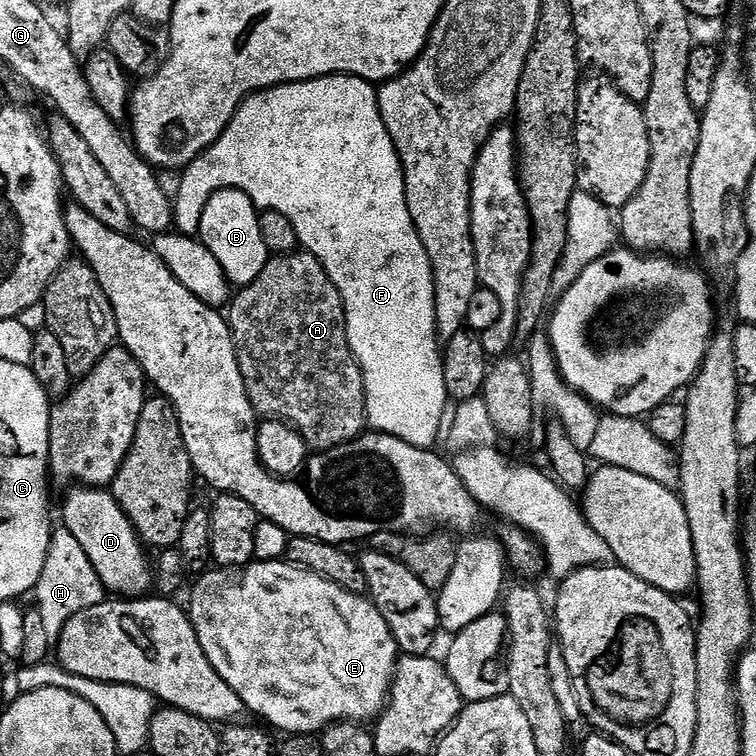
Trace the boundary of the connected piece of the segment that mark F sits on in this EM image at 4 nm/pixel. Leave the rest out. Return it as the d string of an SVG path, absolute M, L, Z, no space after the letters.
M320 76L317 80L303 80L293 84L275 84L273 88L261 88L259 92L253 92L240 103L234 118L226 126L224 133L216 139L216 143L211 144L198 158L188 163L188 167L179 175L164 174L159 179L165 194L174 198L172 206L176 219L174 228L181 236L199 237L199 220L206 209L207 200L223 188L237 188L244 191L260 210L286 214L286 218L294 222L294 230L300 239L299 247L307 250L311 256L316 256L318 262L322 262L326 274L330 274L334 286L340 291L346 314L348 346L356 355L364 375L366 406L368 407L367 423L377 432L385 432L394 438L402 438L402 442L410 442L410 446L419 448L432 448L439 436L441 439L442 425L446 420L446 409L449 407L450 397L444 377L442 344L436 335L434 274L430 266L430 258L422 246L422 238L414 226L414 218L410 218L410 210L404 193L404 167L400 165L400 156L396 153L394 142L386 130L386 122L382 122L382 114L378 106L378 88L373 81L363 80L357 76Z

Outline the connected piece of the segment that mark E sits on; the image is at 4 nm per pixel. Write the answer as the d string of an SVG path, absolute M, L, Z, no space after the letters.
M283 559L259 561L244 565L242 568L217 567L216 572L208 572L192 588L192 597L186 603L188 617L192 620L194 630L198 634L198 642L214 670L222 674L222 678L242 698L245 709L249 713L257 712L264 720L273 724L273 729L281 728L284 734L320 734L332 724L341 722L369 722L375 721L388 702L388 693L392 690L392 678L396 675L398 649L394 642L394 634L390 634L390 626L386 626L386 618L373 604L367 595L351 592L326 578Z

